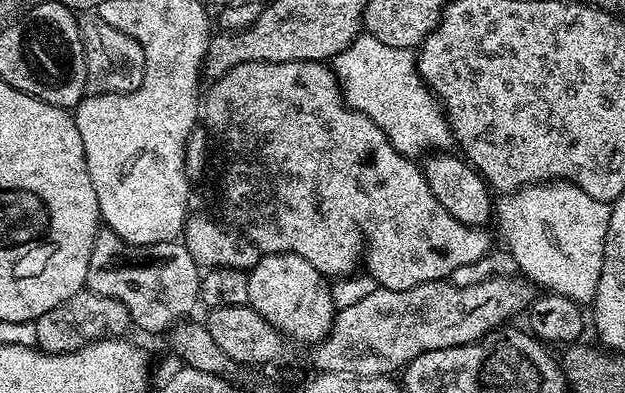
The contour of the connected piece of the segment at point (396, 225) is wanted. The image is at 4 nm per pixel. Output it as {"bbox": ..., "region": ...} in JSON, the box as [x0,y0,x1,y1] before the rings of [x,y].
{"bbox":[181,60,491,290],"region":[[[302,60],[301,62],[245,62],[239,66],[233,66],[231,70],[225,73],[224,76],[216,76],[210,81],[211,89],[206,89],[205,95],[201,100],[201,120],[202,123],[207,123],[206,131],[212,137],[223,143],[223,148],[227,151],[227,169],[223,172],[223,181],[219,184],[219,196],[223,201],[219,204],[219,209],[216,212],[195,212],[192,211],[188,215],[187,222],[183,226],[183,234],[181,237],[182,243],[186,244],[189,254],[193,254],[195,263],[202,266],[204,269],[209,268],[242,268],[250,270],[254,264],[261,262],[261,258],[265,258],[269,254],[277,254],[278,252],[288,252],[289,254],[297,254],[301,258],[305,258],[309,262],[309,266],[313,266],[319,273],[328,278],[346,278],[356,271],[355,268],[359,264],[359,259],[363,256],[363,247],[367,247],[367,268],[372,280],[381,288],[388,288],[389,290],[409,290],[413,286],[421,286],[425,282],[433,282],[434,280],[447,280],[454,277],[455,271],[461,266],[469,266],[475,264],[477,261],[484,259],[488,255],[487,251],[491,248],[491,236],[487,233],[486,227],[470,228],[461,222],[457,222],[457,218],[453,218],[453,214],[449,214],[449,210],[445,210],[445,206],[441,206],[441,202],[437,202],[437,198],[433,194],[433,190],[429,190],[429,182],[423,176],[423,168],[420,167],[414,159],[403,156],[396,150],[389,142],[389,138],[381,130],[381,126],[377,126],[377,122],[373,122],[373,118],[369,118],[365,114],[361,114],[356,108],[351,108],[347,105],[347,101],[343,98],[343,89],[339,86],[339,79],[335,76],[334,71],[324,61],[321,60]]]}

